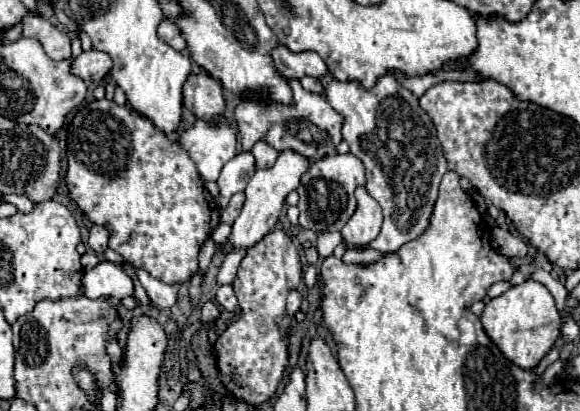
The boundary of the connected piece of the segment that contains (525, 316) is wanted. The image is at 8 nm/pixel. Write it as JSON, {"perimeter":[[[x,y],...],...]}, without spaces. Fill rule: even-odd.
{"perimeter":[[[525,279],[521,285],[513,285],[503,295],[491,299],[485,305],[481,323],[501,353],[505,353],[505,357],[523,369],[537,367],[561,333],[561,319],[553,295],[543,283],[533,279]]]}

